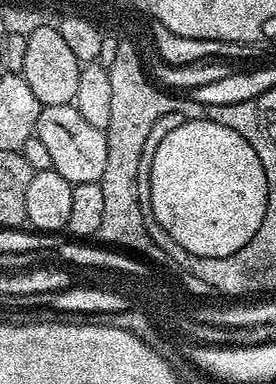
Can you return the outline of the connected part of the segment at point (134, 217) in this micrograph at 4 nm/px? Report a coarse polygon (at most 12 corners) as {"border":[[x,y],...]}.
{"border":[[121,40],[110,75],[102,187],[105,246],[163,262],[138,201],[138,161],[154,123],[187,119]]}

